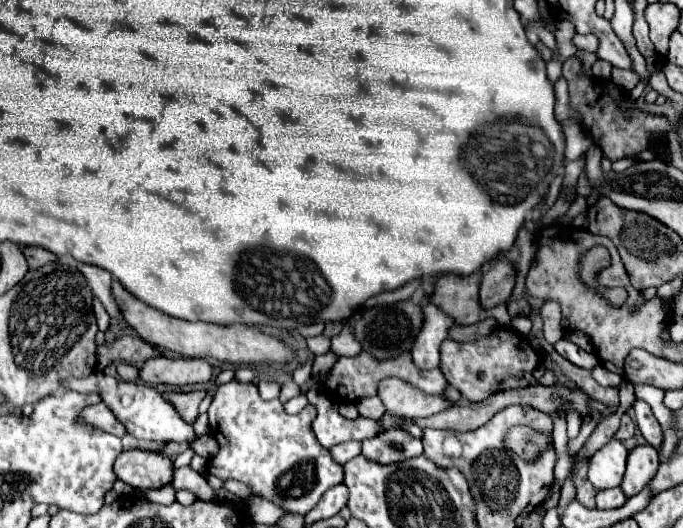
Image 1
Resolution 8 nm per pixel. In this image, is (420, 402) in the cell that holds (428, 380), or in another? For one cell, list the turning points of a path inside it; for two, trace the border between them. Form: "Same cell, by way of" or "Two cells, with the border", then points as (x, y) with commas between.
Two cells, with the border (377, 396), (379, 382), (385, 378), (398, 378), (410, 385), (418, 386), (428, 395), (444, 396)

